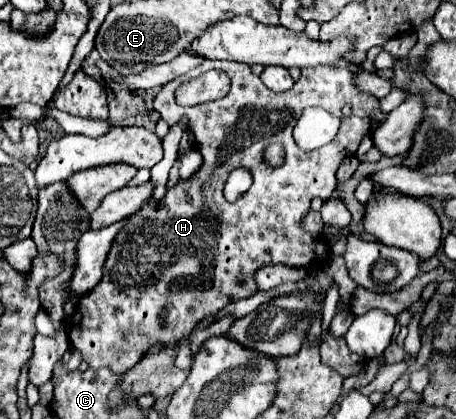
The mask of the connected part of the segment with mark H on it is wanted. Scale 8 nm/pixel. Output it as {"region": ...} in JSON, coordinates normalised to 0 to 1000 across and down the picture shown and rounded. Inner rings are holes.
{"region":[[[447,146],[421,169],[412,169],[404,184],[382,189],[360,203],[342,232],[338,232],[338,265],[351,270],[351,279],[377,303],[390,298],[399,279],[417,284],[412,303],[425,317],[430,356],[443,365],[443,399],[417,422],[417,427],[390,427],[390,437],[373,451],[364,451],[360,475],[346,484],[333,470],[285,518],[276,518],[272,542],[250,566],[241,604],[228,628],[224,666],[219,675],[193,699],[189,709],[175,709],[162,737],[162,752],[145,761],[145,790],[154,823],[175,838],[180,862],[189,862],[197,876],[237,876],[246,890],[276,890],[289,881],[311,852],[325,847],[325,838],[338,823],[351,823],[355,833],[368,823],[386,823],[395,804],[421,795],[421,785],[452,757],[474,752],[487,733],[500,723],[544,714],[553,709],[566,685],[557,652],[583,632],[632,632],[632,637],[680,637],[697,618],[697,566],[662,547],[662,523],[680,504],[680,480],[689,470],[719,475],[724,461],[737,451],[737,408],[741,394],[754,384],[754,375],[768,375],[781,365],[789,332],[798,322],[811,322],[825,313],[825,298],[842,289],[842,274],[833,270],[829,236],[794,222],[772,198],[776,174],[759,160],[662,160],[658,189],[645,198],[645,208],[632,222],[592,222],[570,193],[566,179],[548,169],[539,150],[513,150],[513,146]],[[456,165],[482,165],[500,174],[509,189],[509,212],[500,232],[430,255],[390,255],[382,241],[382,217],[393,198],[404,198],[425,181],[452,174]],[[754,251],[772,255],[772,279],[746,279],[746,265]],[[671,255],[711,255],[719,270],[737,274],[746,284],[741,322],[728,341],[693,356],[693,360],[662,360],[645,327],[640,308]],[[588,341],[618,341],[627,356],[627,389],[614,403],[588,403],[575,384],[575,356]],[[539,394],[539,403],[553,413],[557,437],[548,456],[531,465],[531,475],[500,484],[487,465],[496,422],[509,403]],[[522,661],[535,661],[539,675],[522,675]]]}

